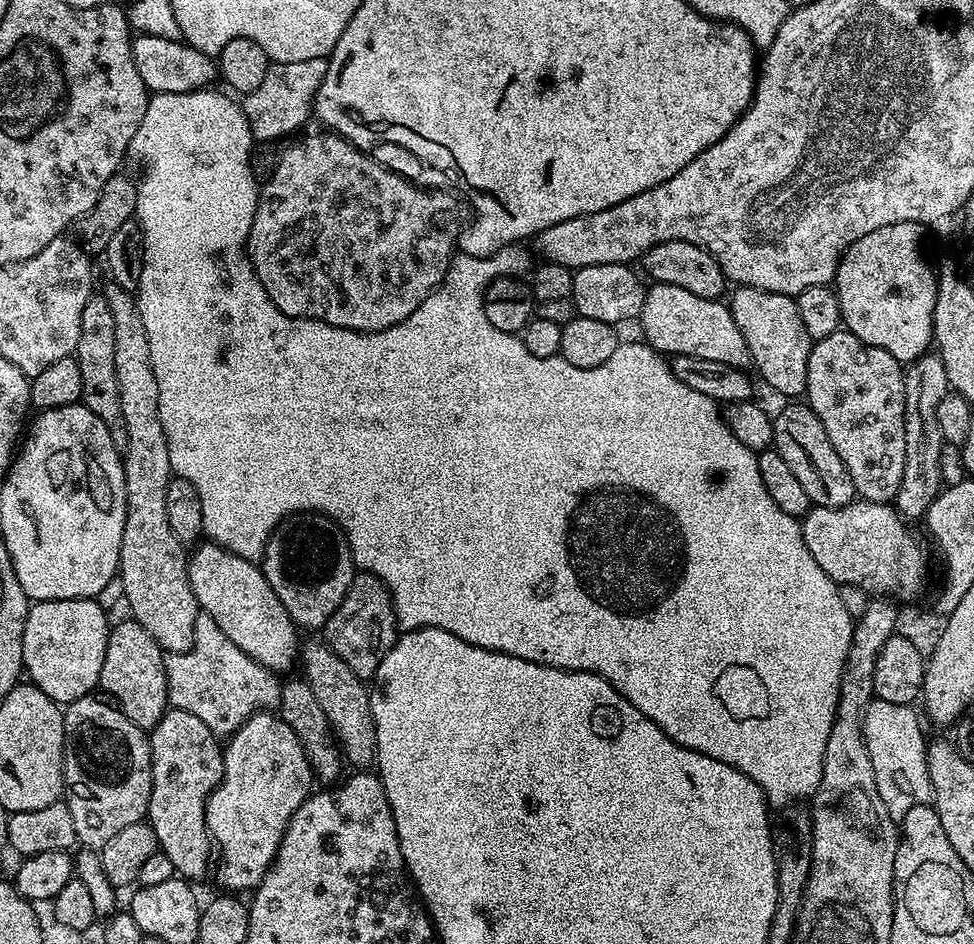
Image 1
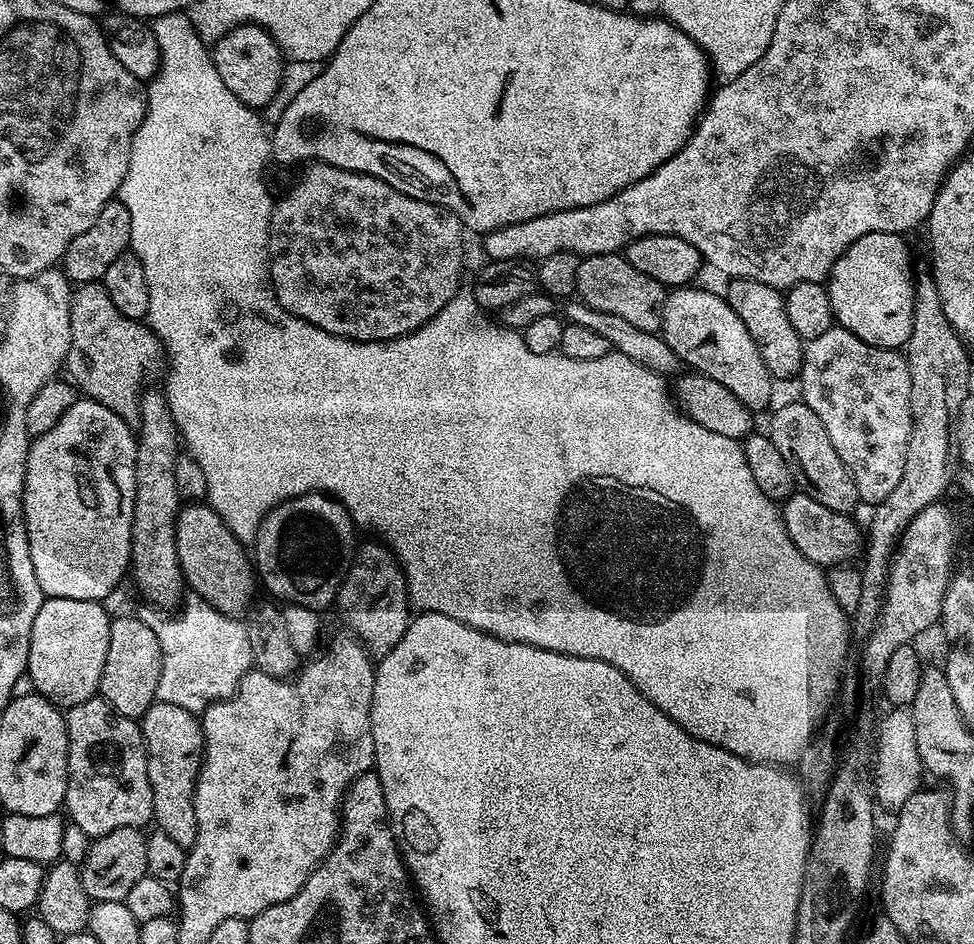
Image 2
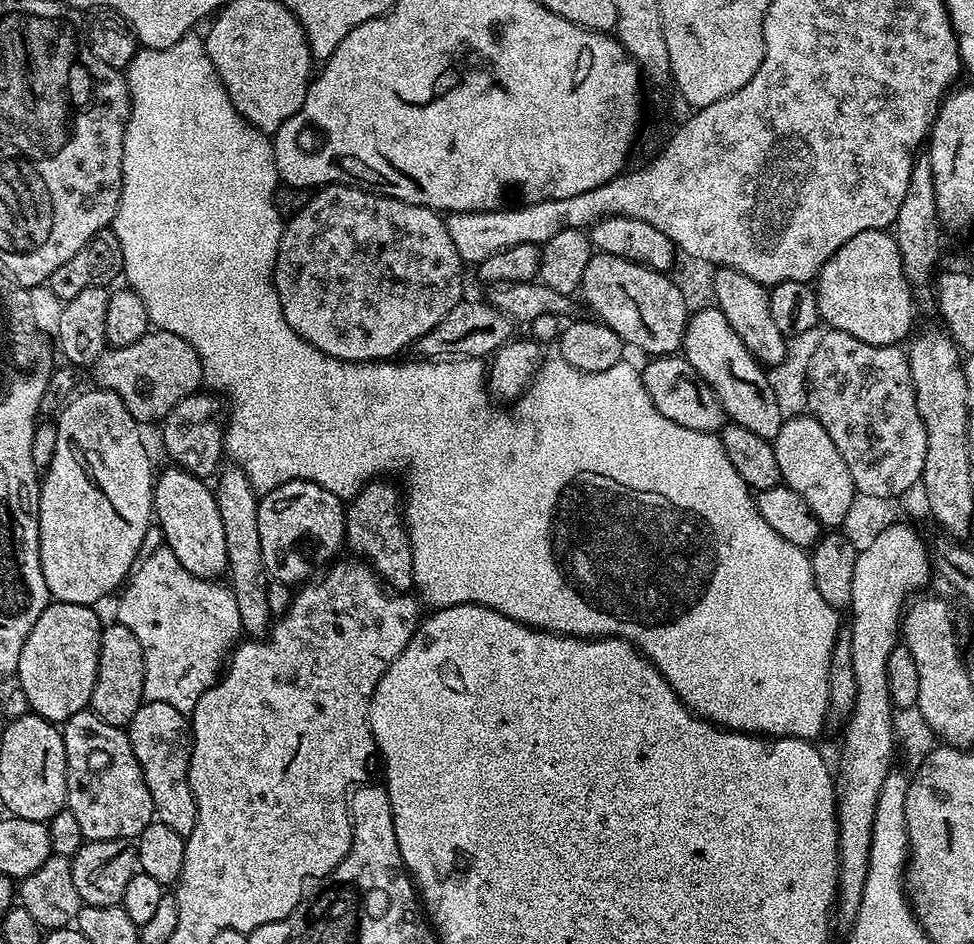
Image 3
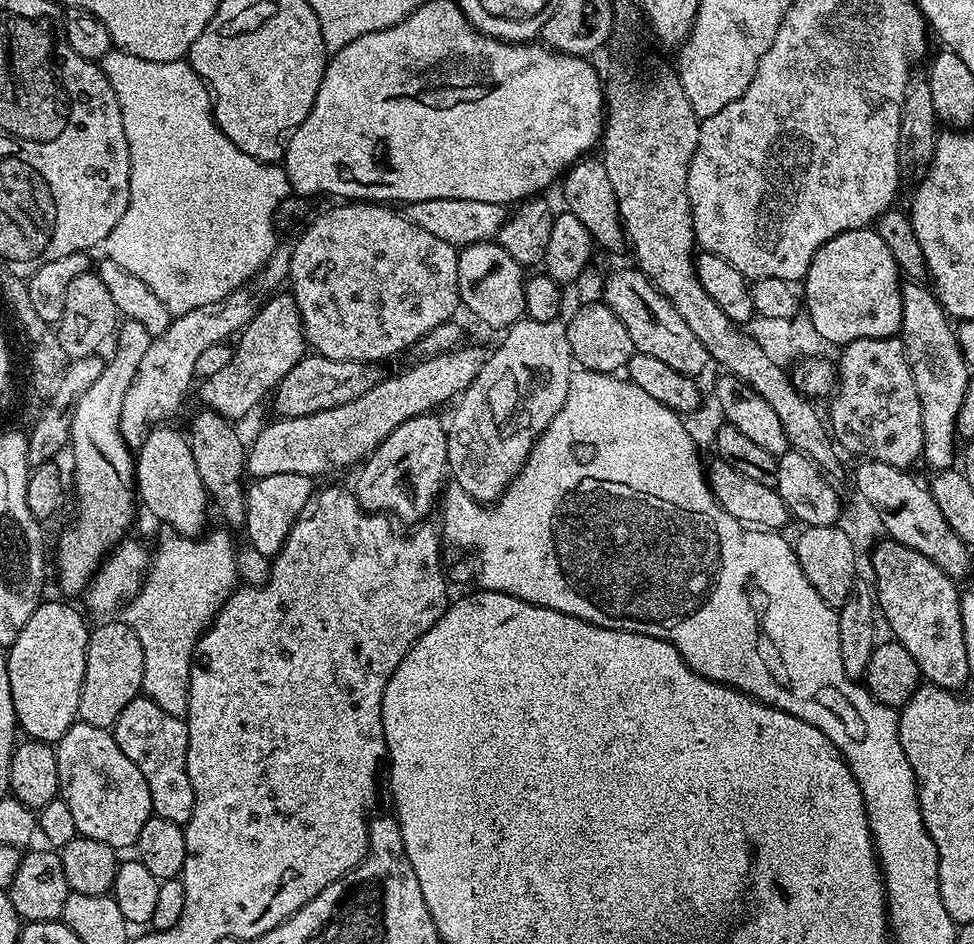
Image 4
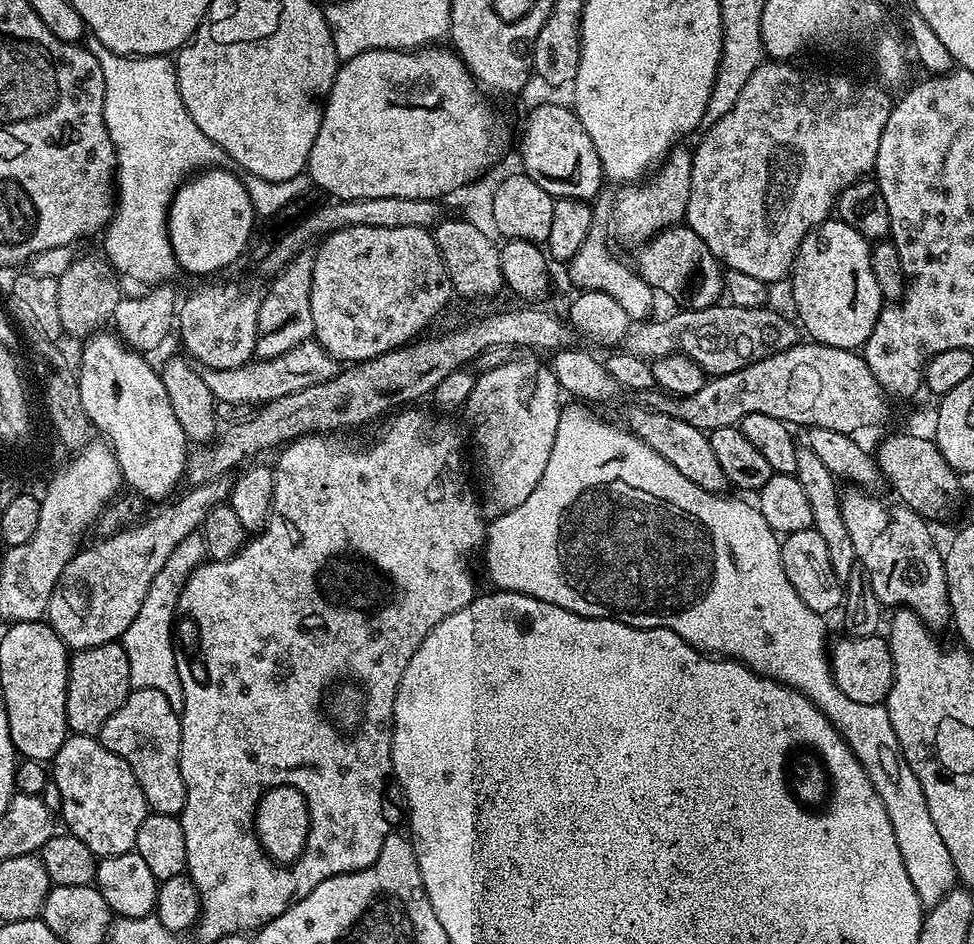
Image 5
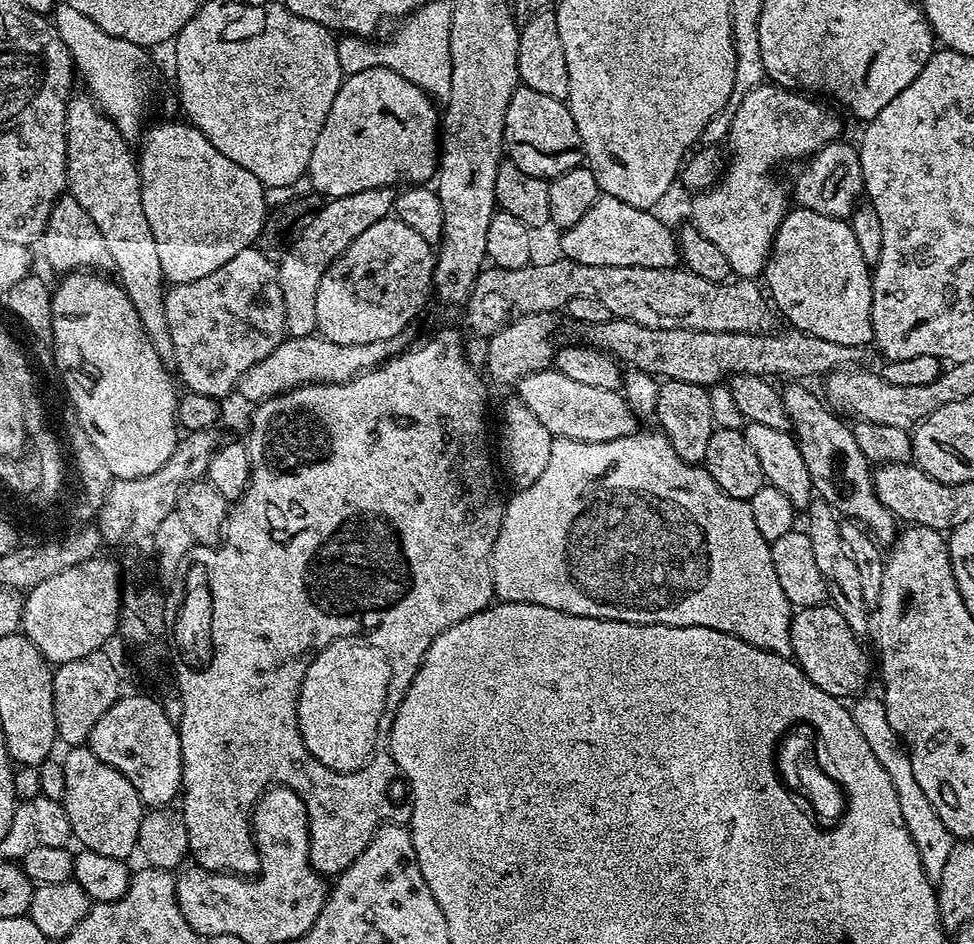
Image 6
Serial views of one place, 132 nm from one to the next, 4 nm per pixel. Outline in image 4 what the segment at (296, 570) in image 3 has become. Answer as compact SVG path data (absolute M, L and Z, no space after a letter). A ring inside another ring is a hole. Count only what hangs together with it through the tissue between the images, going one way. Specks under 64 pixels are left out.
M270 474L260 480L252 480L247 485L245 520L242 528L243 531L248 531L248 536L246 536L247 543L252 544L254 550L258 550L258 554L272 558L280 551L280 547L287 540L290 530L294 527L297 520L305 515L306 509L309 507L308 499L312 496L312 484L314 484L314 480L311 476L303 476L302 474Z

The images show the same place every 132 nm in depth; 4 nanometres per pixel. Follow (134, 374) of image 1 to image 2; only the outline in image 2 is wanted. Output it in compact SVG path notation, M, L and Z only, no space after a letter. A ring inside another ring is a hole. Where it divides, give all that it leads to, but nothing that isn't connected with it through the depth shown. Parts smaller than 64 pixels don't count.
M145 391L140 397L140 427L136 438L136 497L134 498L134 522L132 523L132 558L130 576L136 579L136 588L147 603L157 610L172 610L185 599L186 585L178 562L176 545L176 515L182 501L178 494L178 482L174 478L176 459L182 455L182 441L176 423L170 414L168 397L163 391Z

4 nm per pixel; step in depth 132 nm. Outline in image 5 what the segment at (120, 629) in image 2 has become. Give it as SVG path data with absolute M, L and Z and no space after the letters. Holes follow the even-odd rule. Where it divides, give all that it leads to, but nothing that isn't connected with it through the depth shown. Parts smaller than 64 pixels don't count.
M123 643L103 644L93 648L82 648L71 653L68 661L68 685L66 686L66 722L69 733L77 736L99 737L106 718L126 702L128 693L133 691L130 682L130 662L126 662L126 650Z

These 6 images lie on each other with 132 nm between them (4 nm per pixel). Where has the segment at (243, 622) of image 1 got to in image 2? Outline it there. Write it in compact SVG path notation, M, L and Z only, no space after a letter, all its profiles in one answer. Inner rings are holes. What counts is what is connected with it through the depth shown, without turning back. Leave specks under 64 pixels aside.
M188 502L176 515L176 545L178 562L185 585L195 595L201 596L214 610L240 618L253 607L252 595L258 589L258 576L253 561L246 553L245 545L218 518L214 509L204 502Z

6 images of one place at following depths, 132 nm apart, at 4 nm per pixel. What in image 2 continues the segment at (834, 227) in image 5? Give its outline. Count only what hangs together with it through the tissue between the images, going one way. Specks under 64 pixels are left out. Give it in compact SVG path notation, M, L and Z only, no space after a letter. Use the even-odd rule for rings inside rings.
M871 232L858 238L834 262L826 281L833 321L879 348L903 349L914 322L914 267L904 240L898 232Z

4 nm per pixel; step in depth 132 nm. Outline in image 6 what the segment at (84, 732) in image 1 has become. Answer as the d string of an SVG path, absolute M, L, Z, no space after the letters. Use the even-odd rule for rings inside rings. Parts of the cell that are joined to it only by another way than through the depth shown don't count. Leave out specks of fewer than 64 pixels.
M72 746L62 756L66 774L66 794L62 801L66 818L70 818L72 835L81 849L94 854L106 854L106 858L127 861L128 855L137 851L139 826L146 813L146 805L138 798L138 790L126 782L114 766L106 766L102 758L93 754L87 746Z

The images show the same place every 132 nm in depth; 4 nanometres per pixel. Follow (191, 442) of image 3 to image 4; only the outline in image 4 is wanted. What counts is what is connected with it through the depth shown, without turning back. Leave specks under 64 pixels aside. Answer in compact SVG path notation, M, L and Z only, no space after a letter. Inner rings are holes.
M272 294L263 301L253 318L238 333L237 344L232 348L232 361L222 366L217 373L205 377L200 383L201 405L212 410L231 422L239 422L248 415L264 397L275 389L276 384L285 377L294 365L306 354L304 339L304 323L300 317L298 306L290 294Z

